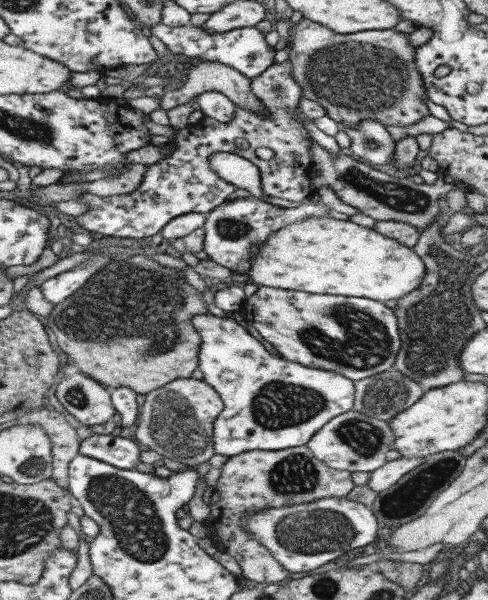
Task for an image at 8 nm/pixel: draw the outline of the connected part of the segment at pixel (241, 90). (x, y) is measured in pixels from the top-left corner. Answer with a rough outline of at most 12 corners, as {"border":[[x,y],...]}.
{"border":[[218,61],[192,63],[182,87],[168,87],[164,111],[216,90],[237,106],[268,114],[251,79]]}

